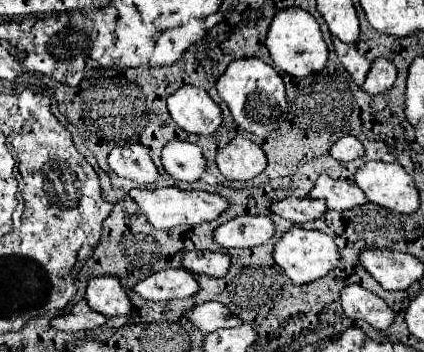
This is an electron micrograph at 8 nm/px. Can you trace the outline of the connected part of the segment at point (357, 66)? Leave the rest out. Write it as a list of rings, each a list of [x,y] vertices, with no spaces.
[[[332,37],[332,45],[336,49],[336,55],[340,59],[340,63],[344,65],[344,69],[354,77],[354,81],[358,85],[364,83],[366,79],[366,73],[370,71],[370,61],[358,53],[356,45],[350,45],[350,43],[342,43],[338,41],[336,37]]]

